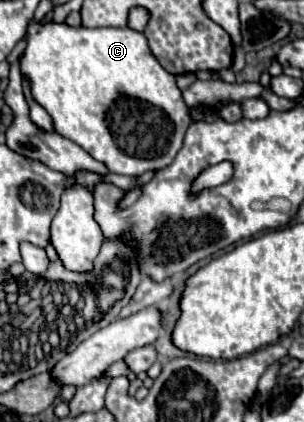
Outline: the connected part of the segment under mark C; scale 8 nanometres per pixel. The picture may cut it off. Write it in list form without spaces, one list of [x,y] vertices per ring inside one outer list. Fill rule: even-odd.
[[[29,23],[29,41],[21,57],[21,71],[31,79],[33,99],[47,109],[55,131],[83,147],[93,159],[107,165],[111,173],[139,177],[147,171],[161,171],[171,165],[183,147],[185,131],[191,123],[191,109],[183,101],[183,93],[175,77],[167,73],[151,53],[149,41],[141,31],[129,27],[67,27],[65,23]]]

